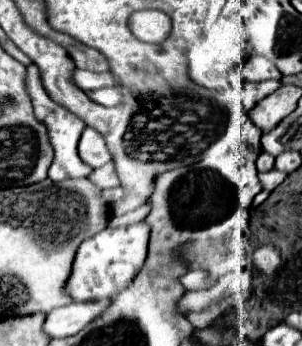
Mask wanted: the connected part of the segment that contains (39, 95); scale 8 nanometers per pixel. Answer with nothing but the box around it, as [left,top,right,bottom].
[26,65,92,181]

